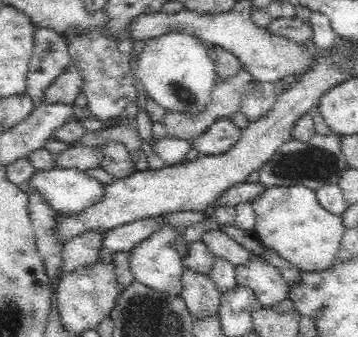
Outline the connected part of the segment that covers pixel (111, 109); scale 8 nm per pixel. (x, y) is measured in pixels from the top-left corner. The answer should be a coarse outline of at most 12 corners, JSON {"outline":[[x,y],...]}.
{"outline":[[116,39],[67,42],[85,76],[81,96],[98,119],[132,111],[141,98],[132,55]]}

